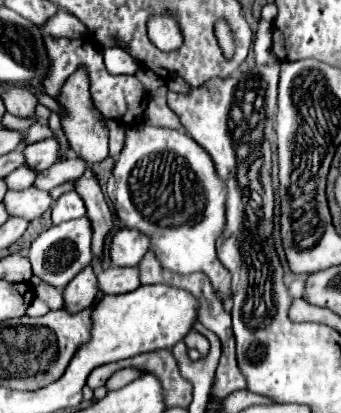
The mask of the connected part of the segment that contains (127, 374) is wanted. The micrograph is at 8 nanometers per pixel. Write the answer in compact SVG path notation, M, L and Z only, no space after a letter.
M124 368L124 370L118 370L118 372L114 374L114 378L110 378L110 380L106 382L106 386L108 386L110 390L118 390L118 388L130 384L132 380L136 380L138 376L142 376L140 370L136 370L136 368Z

